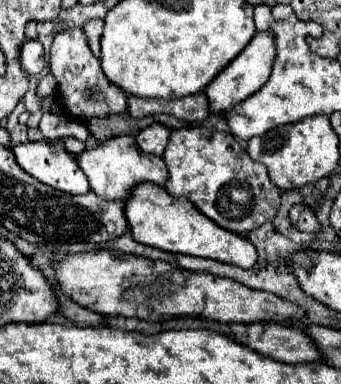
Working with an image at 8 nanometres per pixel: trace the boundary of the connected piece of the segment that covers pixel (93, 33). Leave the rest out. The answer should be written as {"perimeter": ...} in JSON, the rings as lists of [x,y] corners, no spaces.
{"perimeter":[[[93,19],[85,25],[85,33],[89,37],[89,45],[91,45],[91,51],[95,57],[101,57],[99,53],[99,39],[101,39],[101,31],[103,31],[103,21],[101,19]]]}

